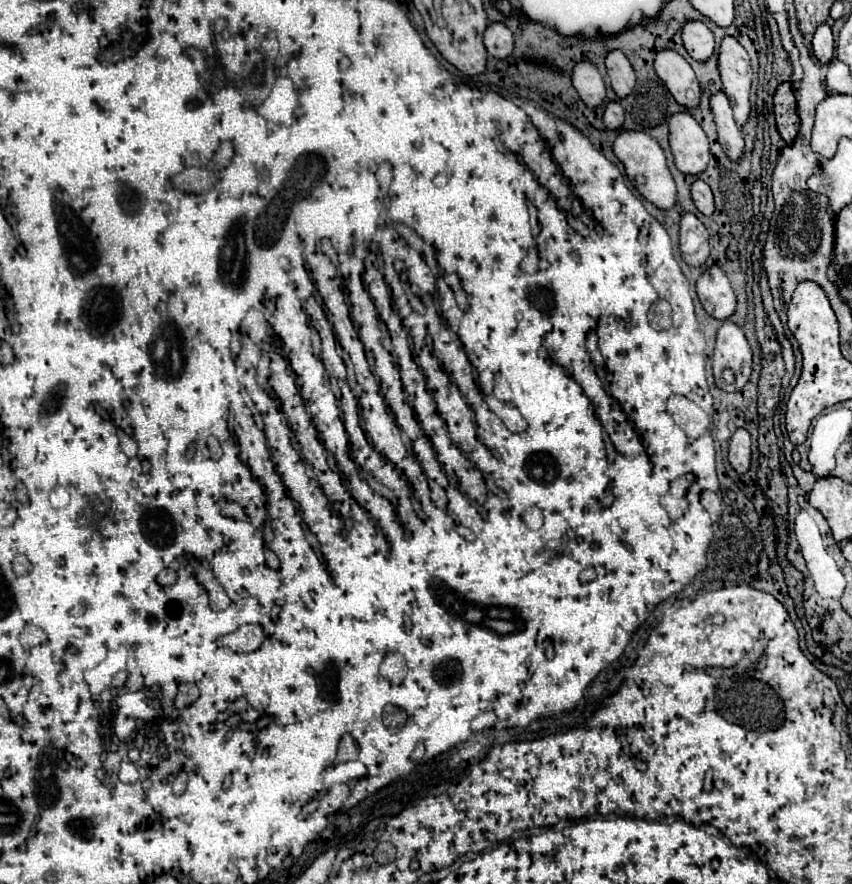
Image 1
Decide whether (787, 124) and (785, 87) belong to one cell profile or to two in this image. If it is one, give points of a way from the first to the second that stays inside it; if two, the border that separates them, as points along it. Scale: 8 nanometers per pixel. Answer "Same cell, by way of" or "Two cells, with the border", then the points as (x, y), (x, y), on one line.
Same cell, by way of (788, 106)

